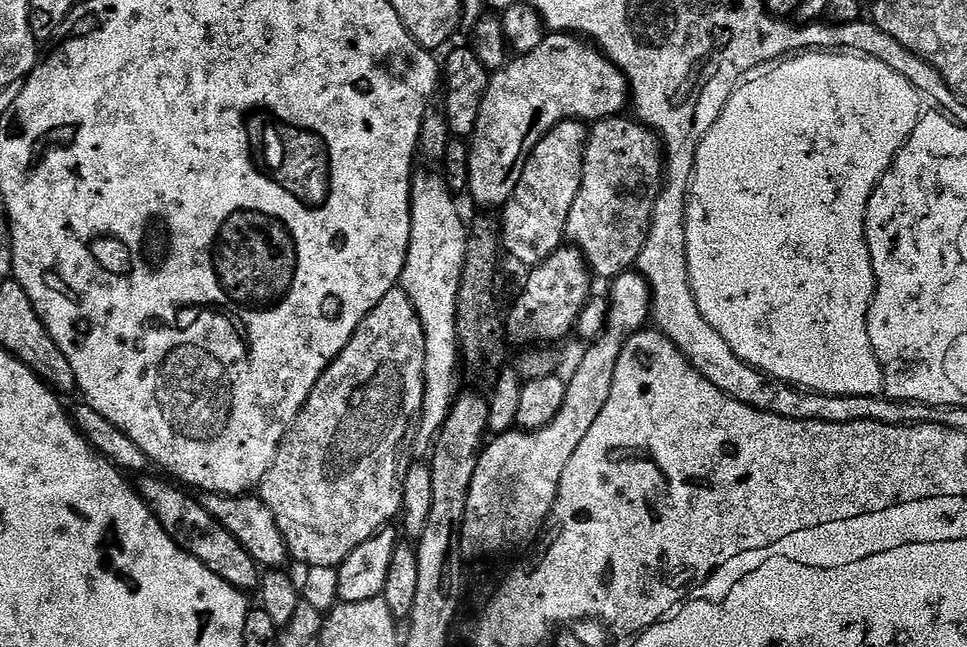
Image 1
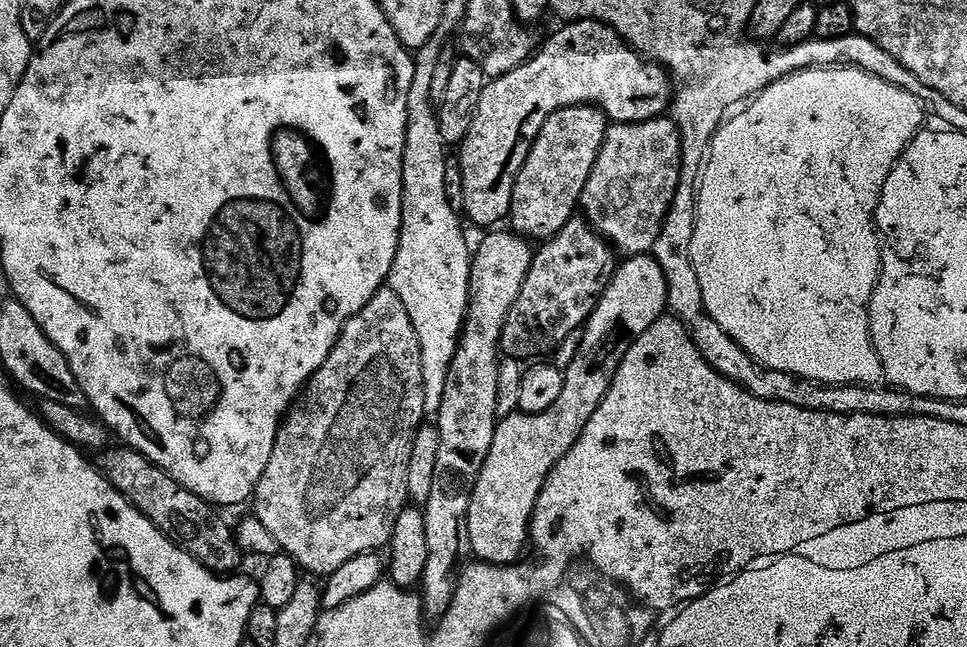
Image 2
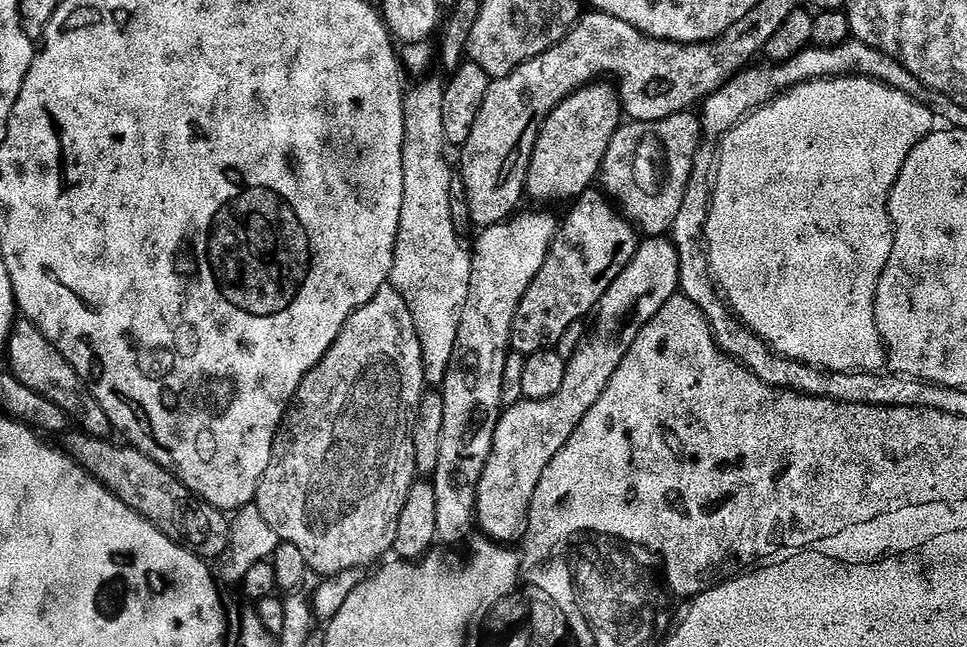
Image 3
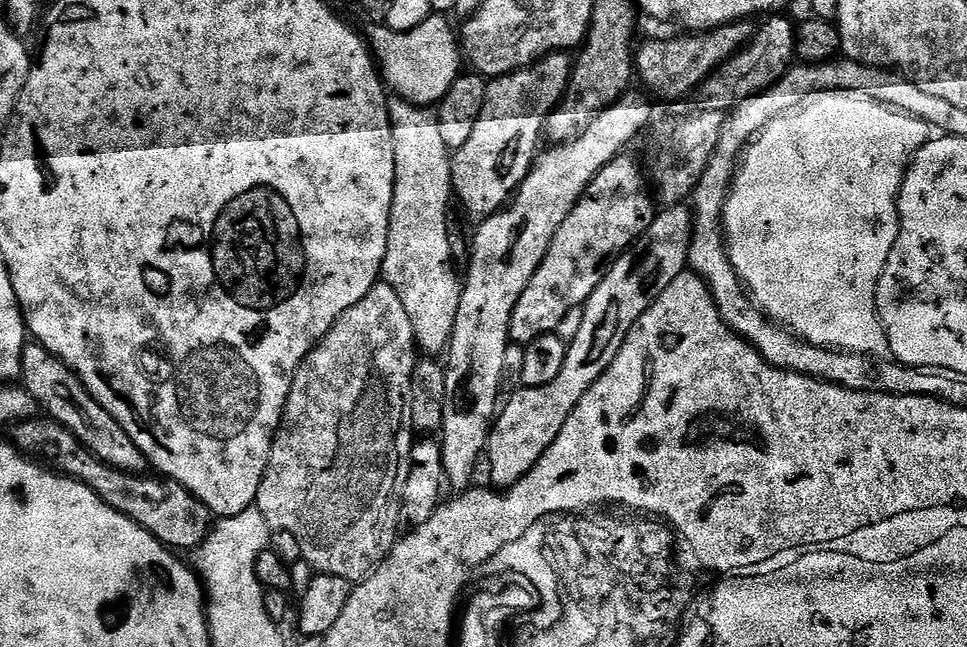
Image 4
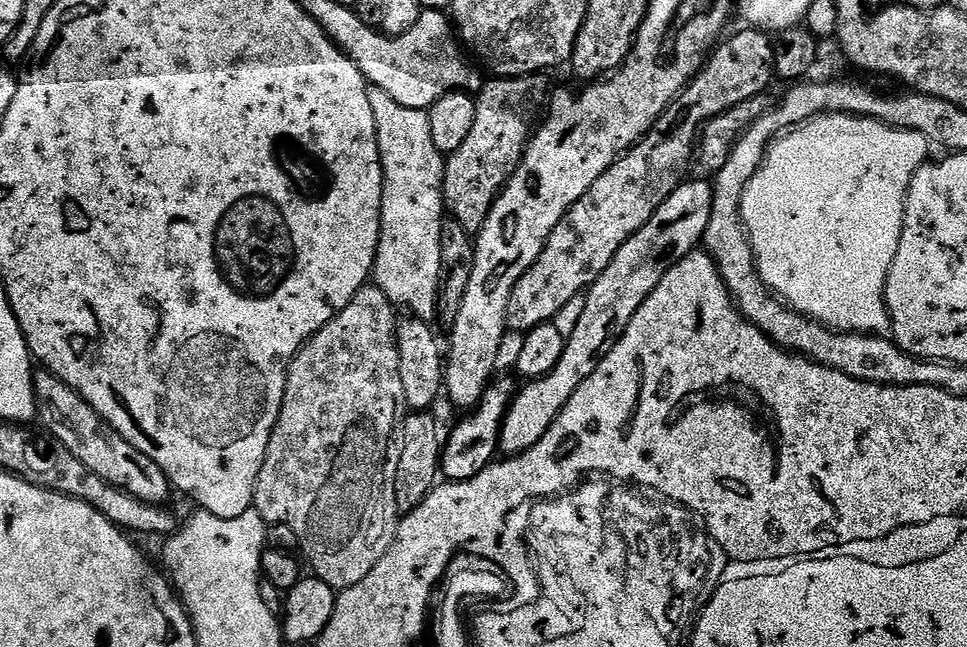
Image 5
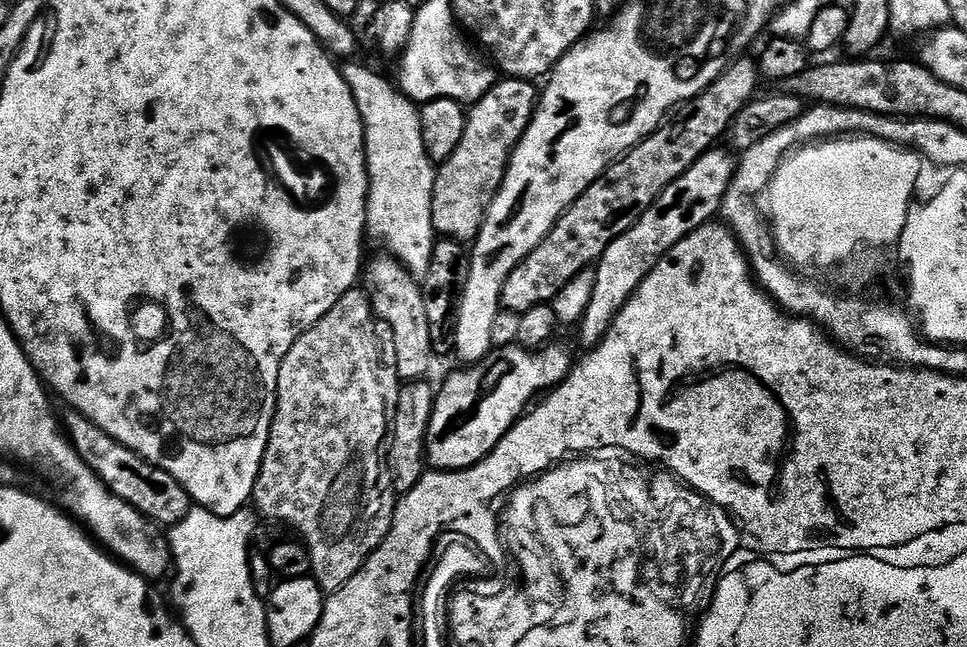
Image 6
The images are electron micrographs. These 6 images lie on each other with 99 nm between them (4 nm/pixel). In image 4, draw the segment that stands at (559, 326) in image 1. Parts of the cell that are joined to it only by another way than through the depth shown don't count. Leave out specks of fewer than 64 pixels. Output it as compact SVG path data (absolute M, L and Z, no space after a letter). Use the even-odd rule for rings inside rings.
M628 154L616 156L589 182L588 189L580 195L580 200L572 207L562 226L558 226L538 270L534 270L534 278L530 278L526 290L522 290L514 306L514 314L508 323L509 341L526 345L540 336L555 333L559 329L562 318L566 318L570 310L584 307L584 303L590 298L590 294L594 294L602 278L606 278L614 262L639 240L657 215L657 209L652 209L648 188L644 185L643 170L628 157Z

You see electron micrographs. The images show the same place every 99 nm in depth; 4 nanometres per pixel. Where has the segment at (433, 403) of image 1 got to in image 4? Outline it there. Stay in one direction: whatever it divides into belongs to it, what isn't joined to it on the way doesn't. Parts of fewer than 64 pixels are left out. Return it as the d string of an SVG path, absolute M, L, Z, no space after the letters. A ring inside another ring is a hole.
M396 102L387 109L388 123L392 127L392 153L394 154L394 198L388 223L388 245L384 259L383 283L388 284L402 300L402 307L410 318L410 326L416 335L416 347L425 357L439 357L452 341L454 322L460 305L462 280L456 277L452 265L452 240L448 237L448 199L453 199L452 162L449 149L445 148L438 134L435 119L428 116L423 107Z

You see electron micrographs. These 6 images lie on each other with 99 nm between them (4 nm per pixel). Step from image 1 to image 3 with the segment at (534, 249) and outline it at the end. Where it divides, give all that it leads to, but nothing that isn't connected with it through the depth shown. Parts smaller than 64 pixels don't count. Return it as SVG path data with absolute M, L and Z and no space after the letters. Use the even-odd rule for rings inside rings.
M591 82L570 93L540 125L528 163L526 192L529 197L572 202L597 183L610 138L614 138L622 123L622 101L617 85L600 83L604 82Z

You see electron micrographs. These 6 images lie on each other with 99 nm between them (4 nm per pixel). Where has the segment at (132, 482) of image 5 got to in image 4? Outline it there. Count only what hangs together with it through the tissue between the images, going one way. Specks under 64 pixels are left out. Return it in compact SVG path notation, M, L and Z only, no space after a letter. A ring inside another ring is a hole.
M25 343L20 354L19 379L22 387L36 399L37 405L43 411L45 408L48 411L45 413L68 430L90 454L98 457L100 463L137 474L143 473L149 467L147 458L142 454L142 450L138 450L138 446L134 446L126 430L122 430L116 419L99 402L92 399L79 378L40 344Z

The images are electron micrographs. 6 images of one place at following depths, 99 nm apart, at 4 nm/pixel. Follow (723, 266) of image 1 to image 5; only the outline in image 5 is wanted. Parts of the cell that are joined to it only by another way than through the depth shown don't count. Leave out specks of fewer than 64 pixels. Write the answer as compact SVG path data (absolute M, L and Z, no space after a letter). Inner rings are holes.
M829 112L818 116L816 119L808 121L807 124L799 125L779 137L769 147L768 155L764 157L762 166L753 172L750 182L744 188L742 206L740 207L740 213L744 218L744 228L748 231L748 241L752 243L754 250L756 269L768 288L789 308L793 308L805 316L813 316L819 324L825 324L837 332L879 333L886 278L890 266L894 262L894 254L898 254L898 242L902 238L904 204L908 200L910 182L914 178L914 174L929 159L928 148L930 149L930 141L922 134L911 132L905 128L895 128L865 116L847 116L841 112Z

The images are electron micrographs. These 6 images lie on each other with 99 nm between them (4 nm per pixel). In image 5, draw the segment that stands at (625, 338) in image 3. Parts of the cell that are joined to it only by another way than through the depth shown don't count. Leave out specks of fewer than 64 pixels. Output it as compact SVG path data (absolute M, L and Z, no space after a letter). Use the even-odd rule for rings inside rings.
M685 179L677 186L674 194L658 206L654 218L638 230L614 254L614 262L606 266L606 270L593 282L584 296L586 310L582 310L582 318L578 318L578 326L564 341L562 358L558 358L558 366L550 370L550 374L529 380L515 393L512 403L504 416L500 432L499 451L504 454L519 454L530 446L534 446L550 430L554 418L570 402L574 390L598 370L598 362L610 354L610 350L622 338L626 326L630 326L630 318L638 314L638 306L654 294L658 282L682 258L697 251L701 247L706 226L710 226L710 214L714 206L713 185L704 180Z

